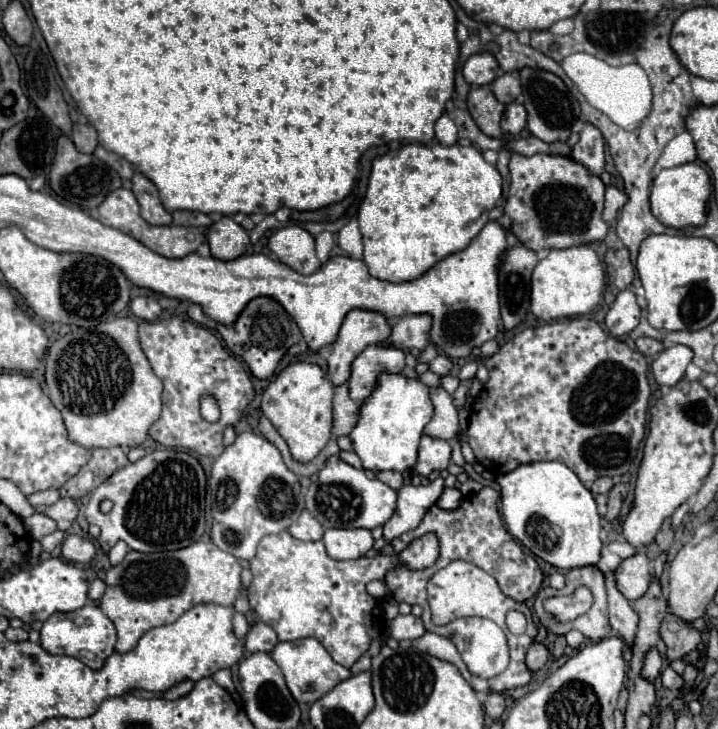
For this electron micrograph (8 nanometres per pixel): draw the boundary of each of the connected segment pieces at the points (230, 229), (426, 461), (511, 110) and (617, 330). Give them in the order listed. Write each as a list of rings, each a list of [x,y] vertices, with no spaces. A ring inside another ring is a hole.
[[[222,217],[208,231],[208,245],[212,257],[216,259],[234,259],[240,257],[248,245],[248,233],[232,221],[232,217]]]
[[[428,435],[422,437],[418,449],[418,463],[414,471],[420,477],[428,477],[434,471],[444,471],[450,463],[450,443],[444,439],[432,439]]]
[[[510,103],[506,105],[504,117],[502,117],[502,131],[508,135],[518,135],[526,127],[526,109],[522,103]]]
[[[626,289],[612,303],[604,323],[610,335],[622,337],[622,335],[628,335],[638,325],[638,319],[640,319],[640,307],[636,303],[636,295],[630,289]]]

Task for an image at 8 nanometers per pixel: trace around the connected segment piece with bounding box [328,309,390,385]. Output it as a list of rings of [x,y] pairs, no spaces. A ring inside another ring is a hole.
[[[352,309],[338,333],[338,339],[330,347],[328,377],[334,385],[342,385],[350,379],[352,361],[368,347],[378,345],[390,337],[388,319],[374,311]]]

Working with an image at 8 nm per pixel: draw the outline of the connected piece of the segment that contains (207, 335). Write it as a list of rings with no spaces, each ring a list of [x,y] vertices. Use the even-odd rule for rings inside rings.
[[[166,317],[158,321],[142,321],[138,333],[152,371],[164,383],[162,415],[150,427],[150,437],[166,447],[180,447],[192,453],[218,457],[224,449],[224,429],[228,425],[238,425],[246,405],[254,397],[254,387],[242,363],[222,347],[214,333],[194,325],[190,319]],[[206,393],[214,393],[220,403],[222,417],[218,423],[208,423],[200,417],[200,397]]]

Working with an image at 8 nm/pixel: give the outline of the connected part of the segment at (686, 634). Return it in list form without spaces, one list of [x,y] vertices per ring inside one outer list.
[[[670,613],[662,621],[660,635],[668,647],[668,651],[666,651],[668,663],[674,659],[682,659],[690,651],[694,651],[696,645],[700,643],[700,633]]]

